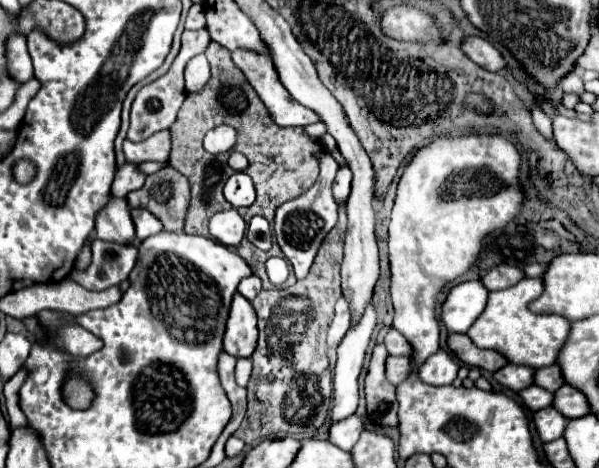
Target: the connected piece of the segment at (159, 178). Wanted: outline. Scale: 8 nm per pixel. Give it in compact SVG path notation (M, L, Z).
M165 167L153 175L141 189L127 195L131 207L147 209L161 219L165 231L181 233L189 207L189 183L173 167Z

